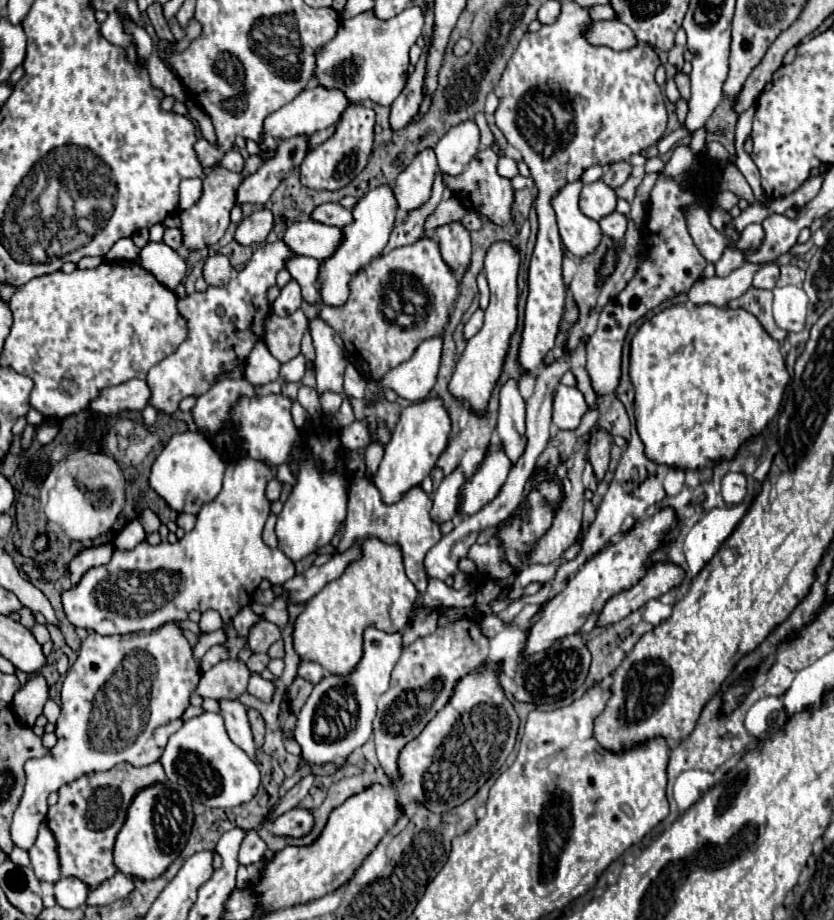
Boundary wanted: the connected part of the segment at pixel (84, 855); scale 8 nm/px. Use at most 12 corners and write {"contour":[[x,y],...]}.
{"contour":[[156,762],[120,764],[58,790],[46,824],[62,876],[116,874],[112,848]]}

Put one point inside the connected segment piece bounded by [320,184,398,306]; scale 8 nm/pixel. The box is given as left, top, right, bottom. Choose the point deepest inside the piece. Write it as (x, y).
(374, 216)

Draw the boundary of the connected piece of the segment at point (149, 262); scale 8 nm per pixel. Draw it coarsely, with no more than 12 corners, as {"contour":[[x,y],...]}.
{"contour":[[164,242],[146,244],[140,264],[168,290],[186,262]]}

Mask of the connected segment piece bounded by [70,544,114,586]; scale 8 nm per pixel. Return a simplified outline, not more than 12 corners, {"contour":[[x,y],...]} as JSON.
{"contour":[[114,546],[82,550],[70,562],[72,586],[94,566],[110,562]]}

